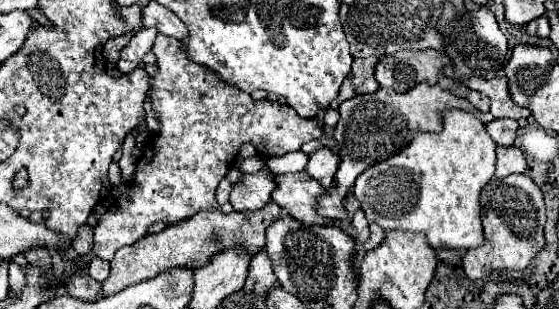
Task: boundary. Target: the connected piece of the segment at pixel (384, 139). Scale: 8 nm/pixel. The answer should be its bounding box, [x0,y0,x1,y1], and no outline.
[319,84,494,222]

